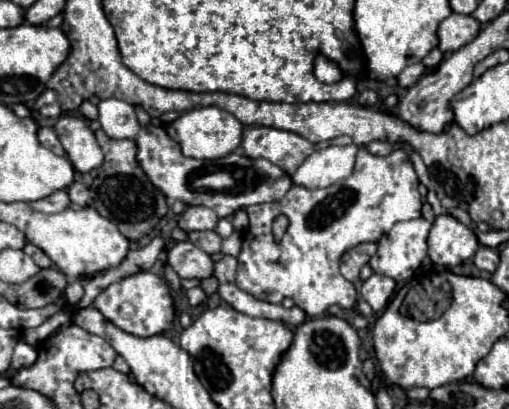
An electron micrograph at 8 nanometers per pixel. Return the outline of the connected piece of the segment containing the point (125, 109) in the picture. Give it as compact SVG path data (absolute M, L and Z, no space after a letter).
M104 99L98 103L98 121L110 139L134 139L140 131L134 107L120 99Z

